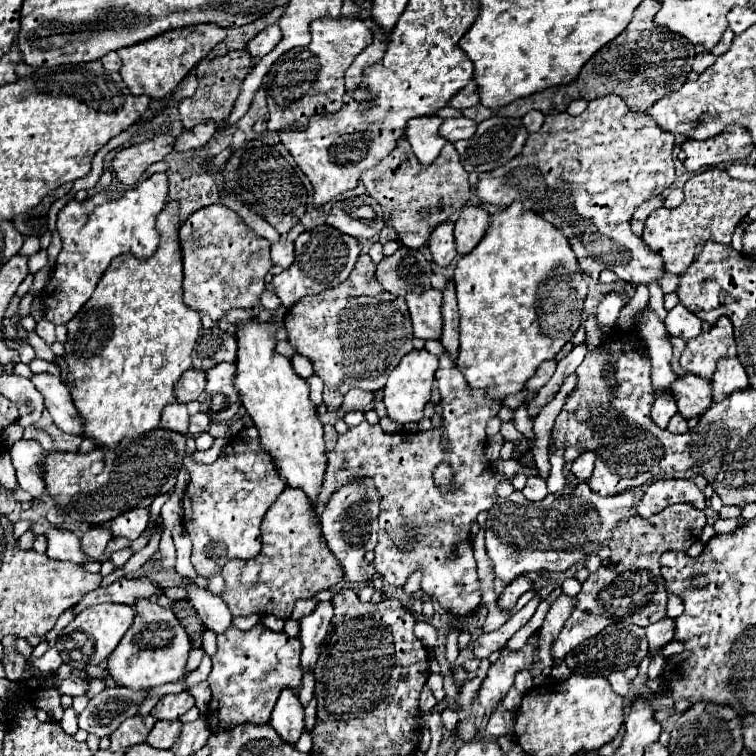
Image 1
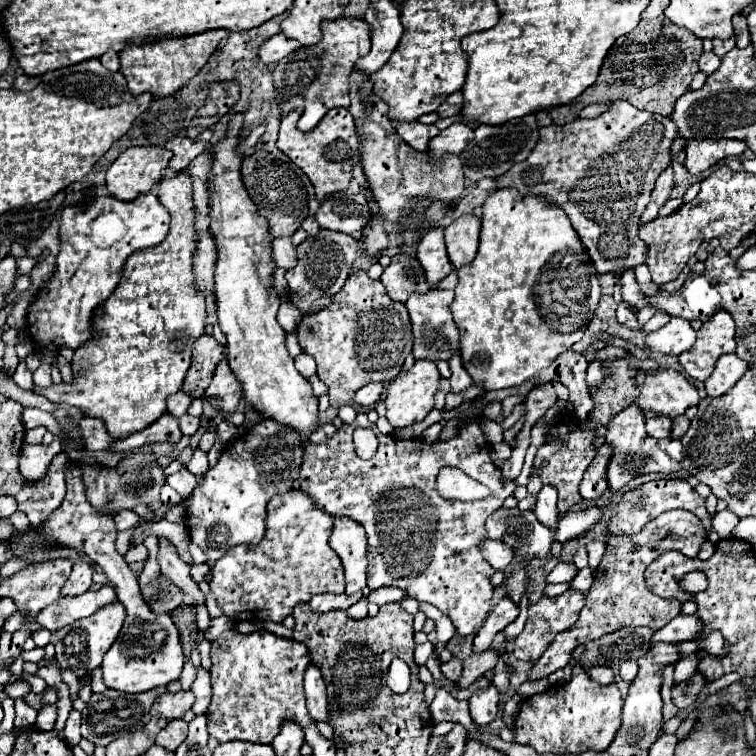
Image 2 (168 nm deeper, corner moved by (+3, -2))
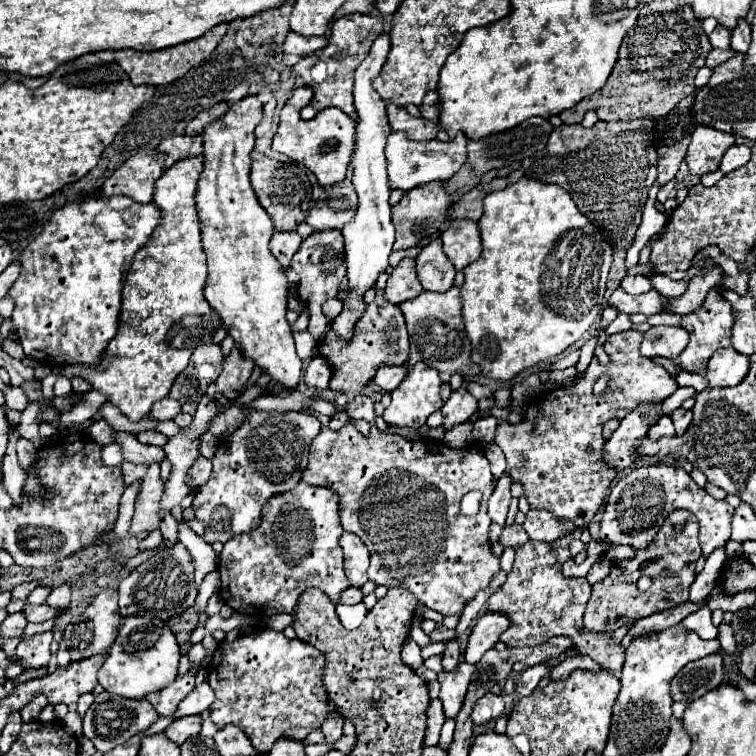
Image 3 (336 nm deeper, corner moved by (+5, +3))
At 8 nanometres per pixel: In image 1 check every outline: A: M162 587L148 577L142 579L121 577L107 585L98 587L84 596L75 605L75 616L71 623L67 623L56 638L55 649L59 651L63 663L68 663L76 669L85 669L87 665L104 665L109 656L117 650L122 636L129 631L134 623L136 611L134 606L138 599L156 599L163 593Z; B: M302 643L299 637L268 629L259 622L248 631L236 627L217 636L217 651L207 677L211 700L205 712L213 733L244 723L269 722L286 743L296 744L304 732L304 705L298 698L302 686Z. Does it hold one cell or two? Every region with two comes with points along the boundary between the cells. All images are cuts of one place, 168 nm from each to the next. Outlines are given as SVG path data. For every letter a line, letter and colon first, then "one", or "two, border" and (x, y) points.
A: two, border (133, 606), (108, 601), (87, 606), (76, 613)
B: two, border (297, 694), (289, 686), (286, 686), (275, 700), (268, 719), (269, 721)

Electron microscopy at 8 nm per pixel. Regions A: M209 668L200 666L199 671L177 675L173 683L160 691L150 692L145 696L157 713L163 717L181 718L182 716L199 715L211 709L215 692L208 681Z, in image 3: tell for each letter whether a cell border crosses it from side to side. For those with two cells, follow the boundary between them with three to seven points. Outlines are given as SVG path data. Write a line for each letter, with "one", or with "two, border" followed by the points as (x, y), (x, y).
A: two, border (193, 674), (194, 685), (191, 691), (178, 704), (173, 716)

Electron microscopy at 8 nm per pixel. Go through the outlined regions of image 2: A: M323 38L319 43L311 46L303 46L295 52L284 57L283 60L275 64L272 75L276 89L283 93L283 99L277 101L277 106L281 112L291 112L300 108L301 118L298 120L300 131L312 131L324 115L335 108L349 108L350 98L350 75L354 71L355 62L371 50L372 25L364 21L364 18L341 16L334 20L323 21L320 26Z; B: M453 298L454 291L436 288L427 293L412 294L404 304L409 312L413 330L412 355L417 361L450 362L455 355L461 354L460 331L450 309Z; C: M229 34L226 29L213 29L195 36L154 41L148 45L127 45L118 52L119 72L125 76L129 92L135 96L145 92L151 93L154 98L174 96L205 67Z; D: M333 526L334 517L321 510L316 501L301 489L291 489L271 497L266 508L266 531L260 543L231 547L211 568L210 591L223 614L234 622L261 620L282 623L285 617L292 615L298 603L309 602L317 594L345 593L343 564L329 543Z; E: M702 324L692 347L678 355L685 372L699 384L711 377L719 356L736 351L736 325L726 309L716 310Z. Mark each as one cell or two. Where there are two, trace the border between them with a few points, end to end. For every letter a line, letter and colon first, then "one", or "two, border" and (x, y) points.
A: one
B: one
C: one
D: one
E: one

